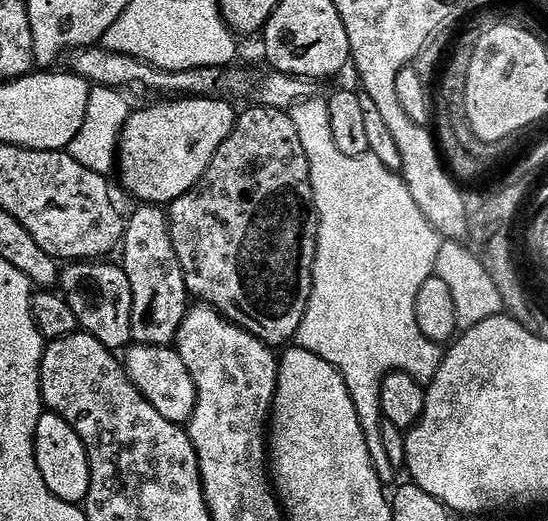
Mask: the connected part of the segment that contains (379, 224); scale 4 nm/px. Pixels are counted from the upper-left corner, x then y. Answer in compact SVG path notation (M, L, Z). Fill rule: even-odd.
M323 97L299 102L290 113L294 128L298 128L302 148L306 148L312 199L316 201L320 220L316 259L312 269L312 295L294 342L302 349L314 352L314 356L322 356L326 364L334 364L342 376L366 436L372 467L380 481L388 484L398 474L398 470L390 464L390 456L386 456L386 447L382 444L382 424L385 420L380 413L380 389L384 377L393 372L409 374L421 384L431 383L436 377L442 361L442 346L422 336L422 328L418 328L418 320L414 316L414 304L418 300L418 288L422 288L422 284L433 277L442 239L428 223L426 216L422 216L418 204L414 204L410 188L397 171L386 167L371 153L346 156L338 152L330 132L328 104Z

